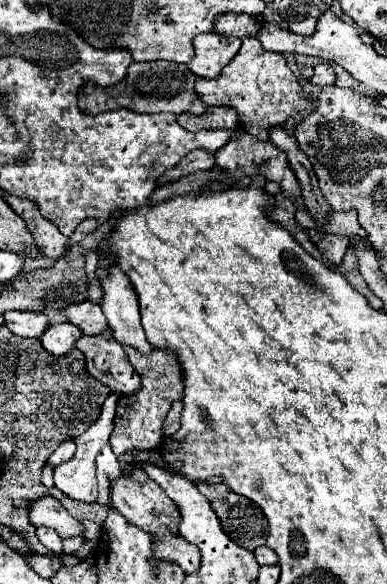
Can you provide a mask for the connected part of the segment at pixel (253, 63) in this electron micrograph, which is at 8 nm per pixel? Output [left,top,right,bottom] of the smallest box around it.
[195,36,309,142]

